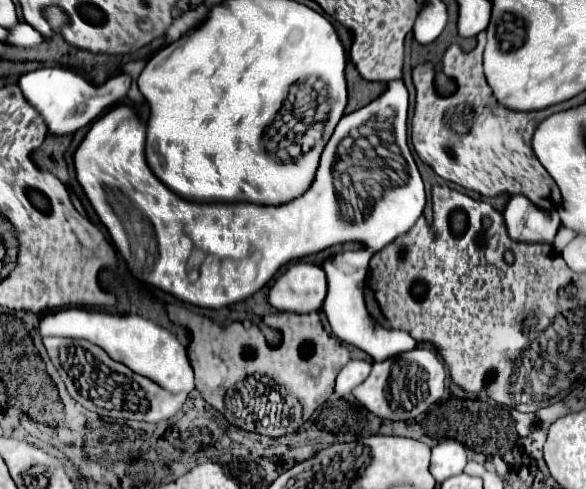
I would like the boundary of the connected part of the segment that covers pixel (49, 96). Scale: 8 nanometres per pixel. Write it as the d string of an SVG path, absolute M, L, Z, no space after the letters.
M40 67L22 75L18 81L18 87L22 89L24 97L38 109L38 113L48 125L48 131L54 135L74 135L78 129L92 123L106 107L120 101L122 95L128 93L130 85L132 77L122 73L118 77L108 79L104 85L94 87L88 81L84 81L84 77L64 67Z

